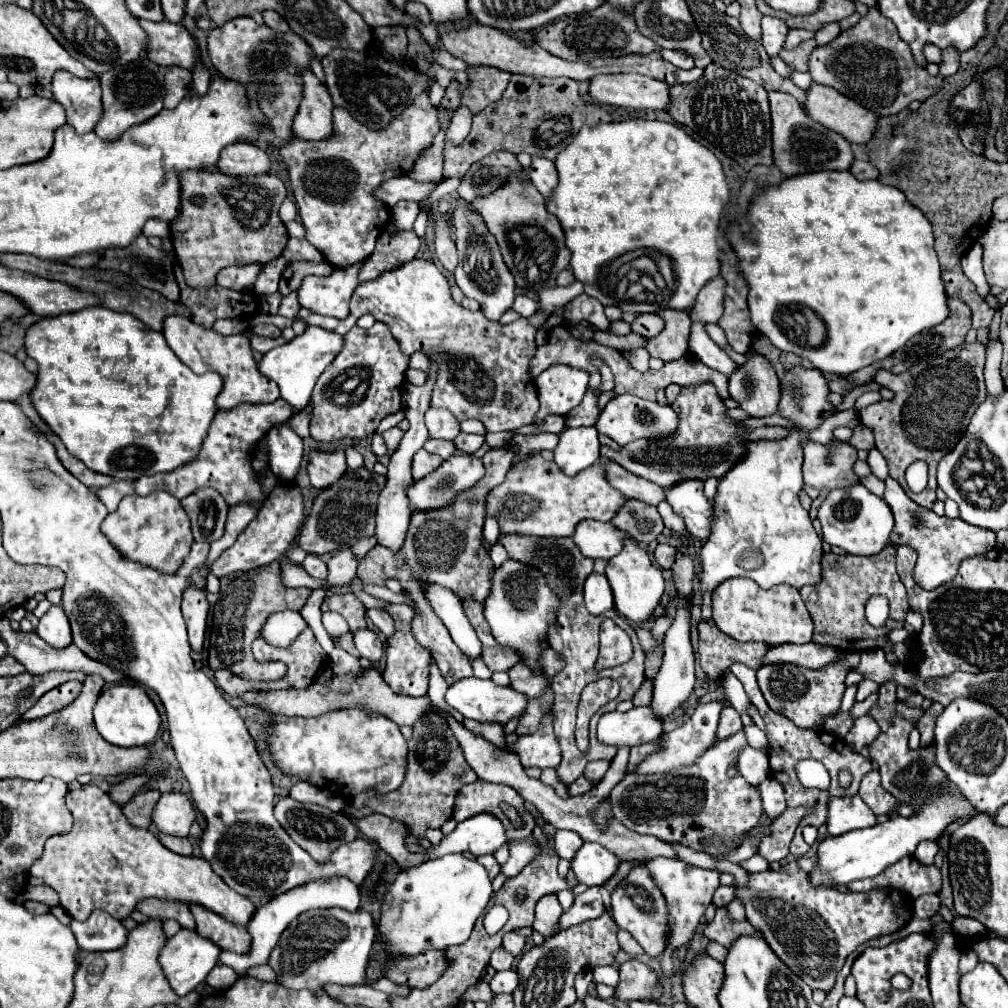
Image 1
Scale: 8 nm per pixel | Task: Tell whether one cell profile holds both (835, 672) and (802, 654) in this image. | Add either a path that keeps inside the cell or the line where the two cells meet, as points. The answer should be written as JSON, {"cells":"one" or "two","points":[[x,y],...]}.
{"cells":"two","points":[[763,664],[793,663],[806,667],[806,669],[818,670],[822,669],[822,667],[827,667],[830,663],[836,662],[839,659]]}

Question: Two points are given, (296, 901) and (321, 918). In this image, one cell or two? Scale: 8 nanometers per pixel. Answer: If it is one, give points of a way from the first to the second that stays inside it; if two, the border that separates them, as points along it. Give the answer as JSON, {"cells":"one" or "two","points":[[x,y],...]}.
{"cells":"two","points":[[268,964],[272,949],[281,939],[284,929],[298,915],[304,914],[304,911],[327,909],[330,907],[341,907],[353,912],[359,910]]}

